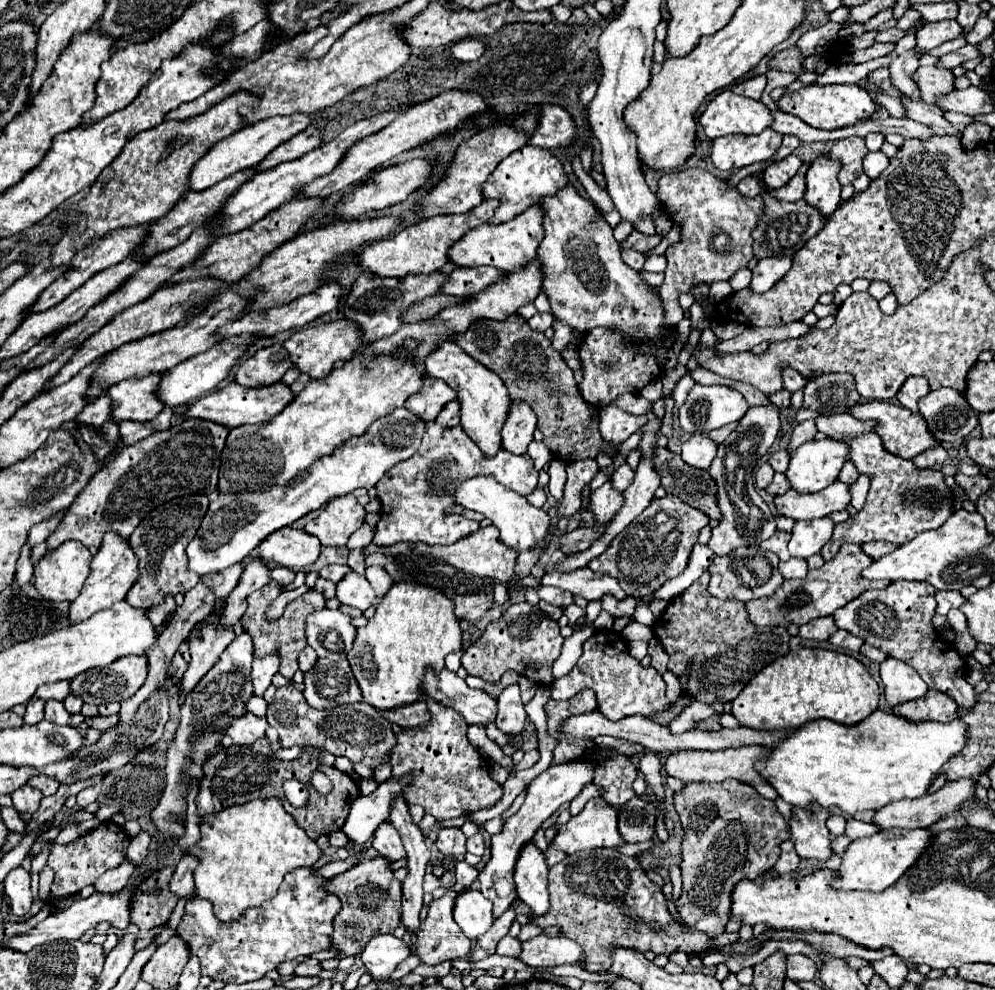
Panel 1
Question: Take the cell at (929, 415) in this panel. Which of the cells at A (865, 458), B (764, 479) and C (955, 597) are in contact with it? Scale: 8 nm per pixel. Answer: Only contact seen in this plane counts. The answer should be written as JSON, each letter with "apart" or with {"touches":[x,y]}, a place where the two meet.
{"A":"apart","B":"apart","C":"apart"}

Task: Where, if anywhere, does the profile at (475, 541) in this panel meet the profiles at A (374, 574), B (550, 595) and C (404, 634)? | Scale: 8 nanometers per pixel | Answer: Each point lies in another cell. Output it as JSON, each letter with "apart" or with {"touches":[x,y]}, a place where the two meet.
{"A":{"touches":[383,569]},"B":"apart","C":{"touches":[437,589]}}

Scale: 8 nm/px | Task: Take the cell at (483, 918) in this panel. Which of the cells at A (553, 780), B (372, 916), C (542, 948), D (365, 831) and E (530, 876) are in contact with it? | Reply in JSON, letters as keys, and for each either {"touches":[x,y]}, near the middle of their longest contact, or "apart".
{"A":{"touches":[487,898]},"B":"apart","C":"apart","D":"apart","E":"apart"}

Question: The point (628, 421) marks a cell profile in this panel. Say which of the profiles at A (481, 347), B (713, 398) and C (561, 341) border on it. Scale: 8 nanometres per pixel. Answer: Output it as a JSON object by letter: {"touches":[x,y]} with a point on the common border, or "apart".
{"A":{"touches":[605,438]},"B":"apart","C":"apart"}

